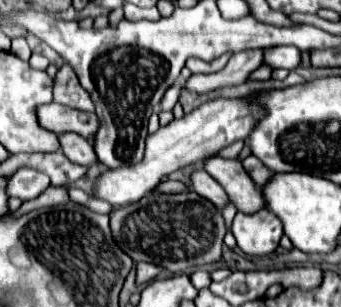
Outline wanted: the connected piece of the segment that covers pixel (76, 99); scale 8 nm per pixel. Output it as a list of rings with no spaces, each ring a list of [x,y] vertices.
[[[63,64],[59,72],[55,74],[55,84],[53,84],[53,100],[59,104],[65,104],[69,108],[77,108],[83,112],[93,112],[93,102],[87,94],[87,90],[81,88],[77,74],[69,64]]]

